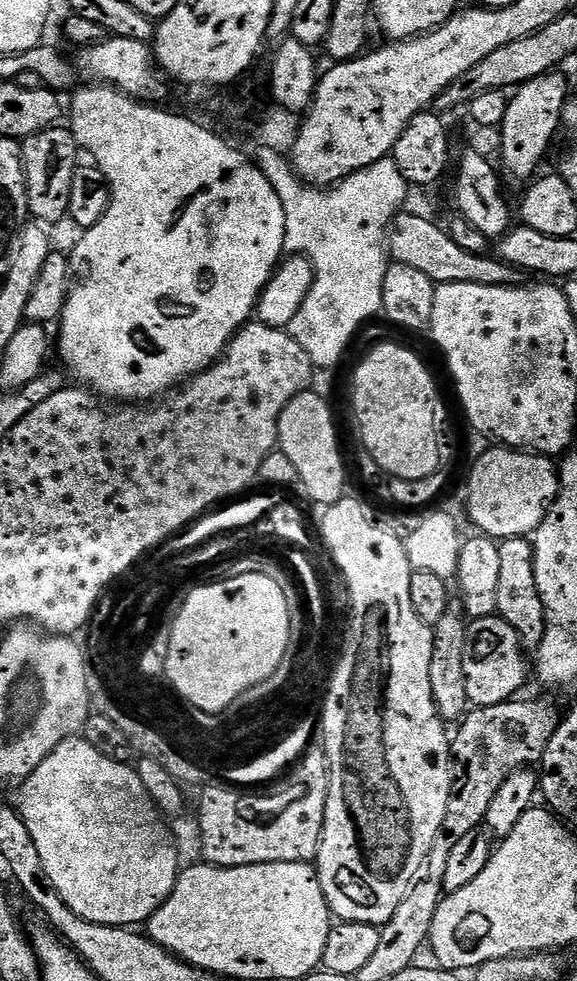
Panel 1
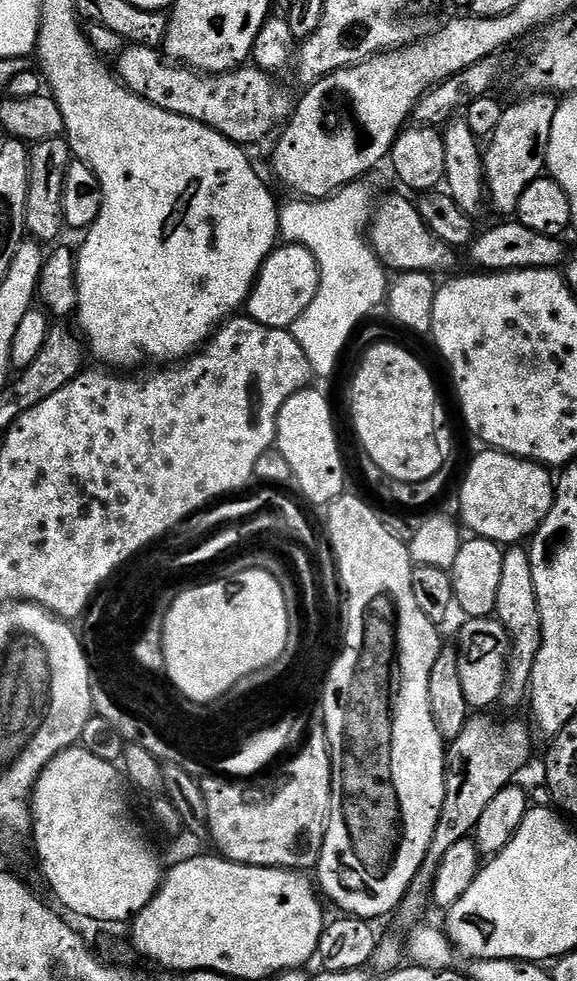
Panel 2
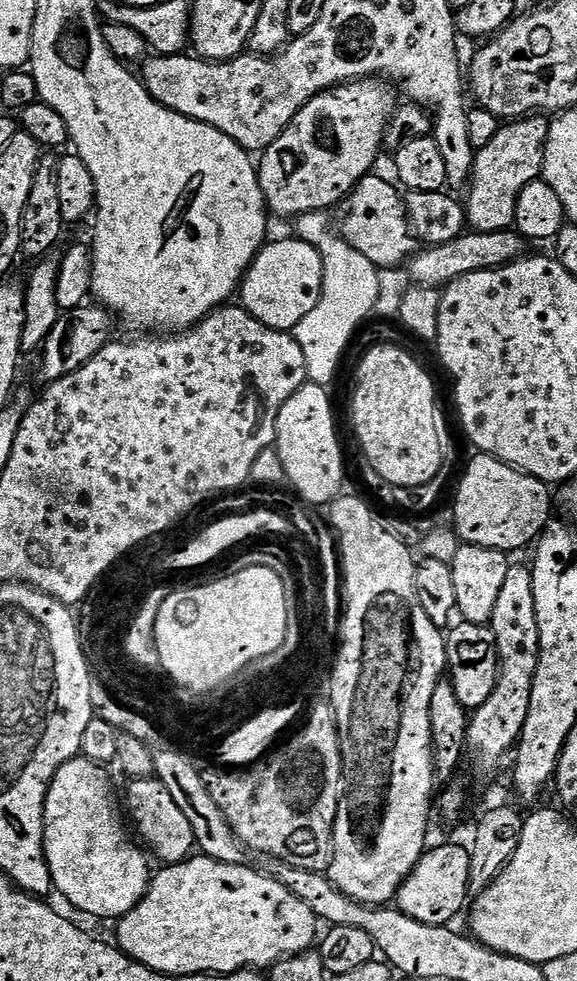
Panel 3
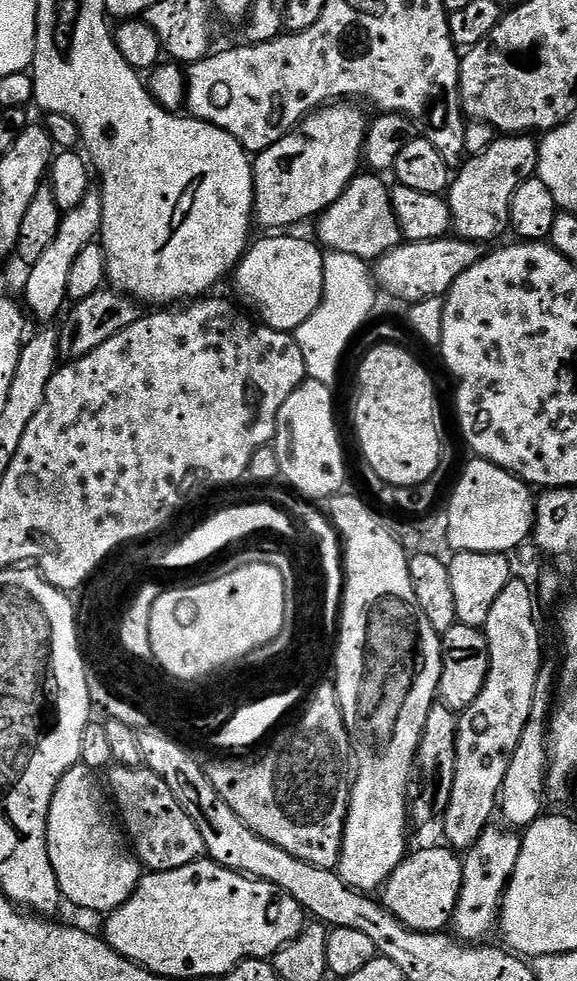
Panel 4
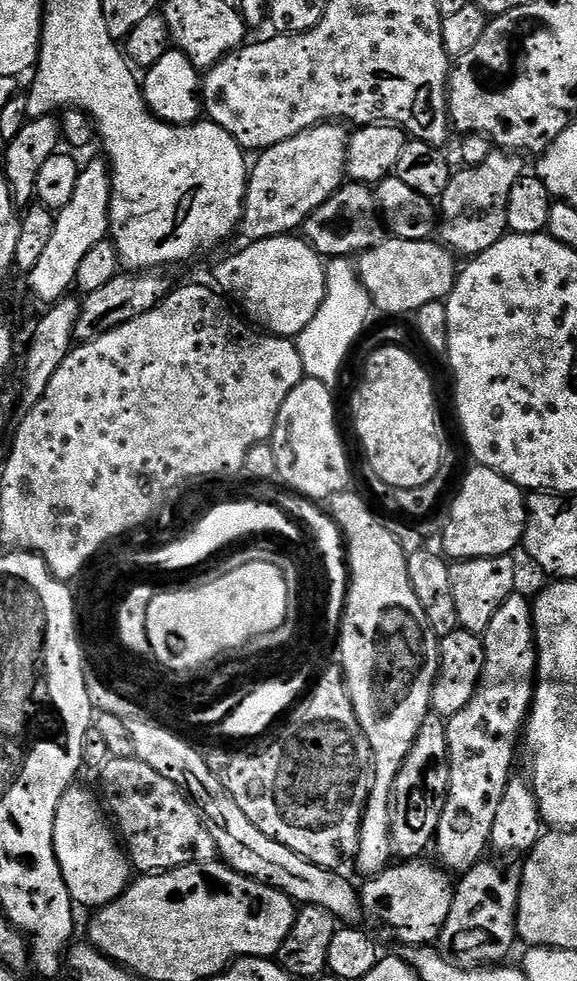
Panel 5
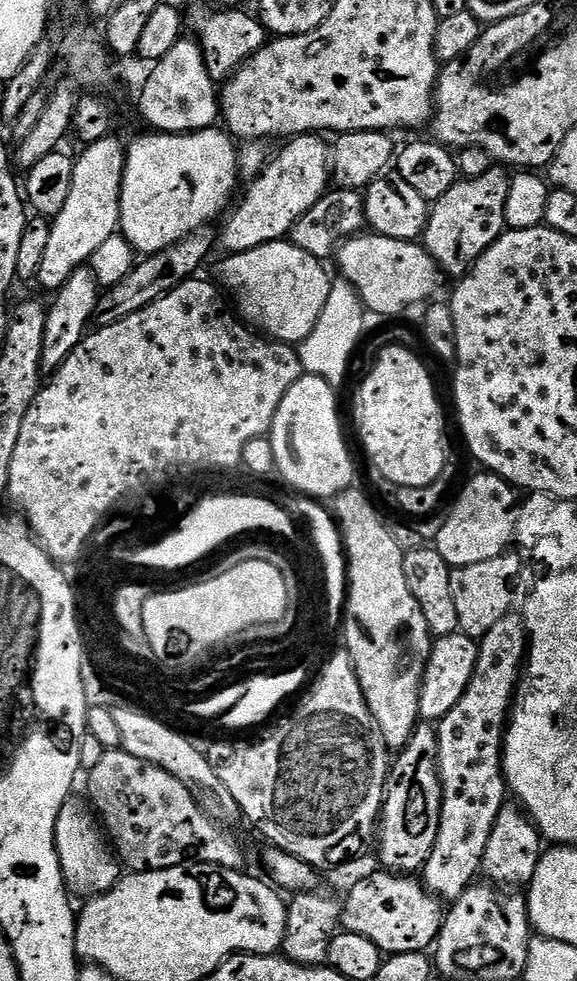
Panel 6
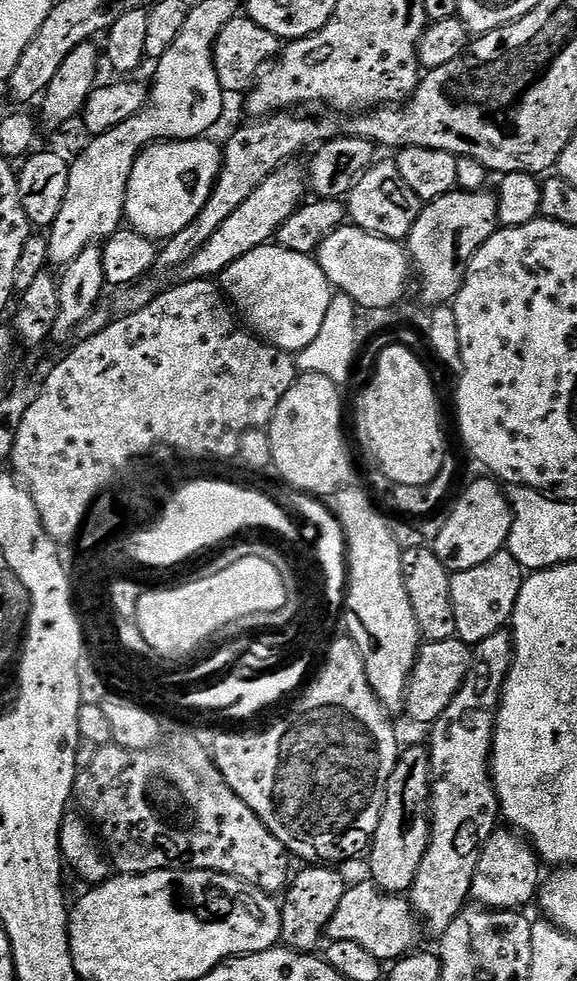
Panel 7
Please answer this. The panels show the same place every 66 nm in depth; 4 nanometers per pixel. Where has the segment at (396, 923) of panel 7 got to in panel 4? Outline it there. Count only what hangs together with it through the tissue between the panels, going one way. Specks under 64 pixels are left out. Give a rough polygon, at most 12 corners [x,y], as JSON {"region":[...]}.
{"region":[[451,847],[409,851],[382,889],[415,932],[444,932],[464,862]]}

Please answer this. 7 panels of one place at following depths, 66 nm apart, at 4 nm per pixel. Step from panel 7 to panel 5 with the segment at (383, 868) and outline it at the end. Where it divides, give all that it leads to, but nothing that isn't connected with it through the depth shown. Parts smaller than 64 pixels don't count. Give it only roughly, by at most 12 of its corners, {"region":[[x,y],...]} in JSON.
{"region":[[429,714],[396,775],[392,850],[433,847],[450,790],[447,723]]}

